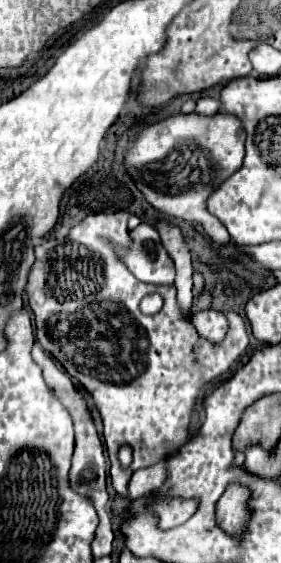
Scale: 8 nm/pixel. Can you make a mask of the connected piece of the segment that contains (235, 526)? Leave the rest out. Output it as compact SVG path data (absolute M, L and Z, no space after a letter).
M234 484L234 486L228 486L228 492L224 492L222 498L218 500L218 522L230 534L242 532L248 520L248 508L246 508L248 496L250 492L246 488L242 488L240 484Z

